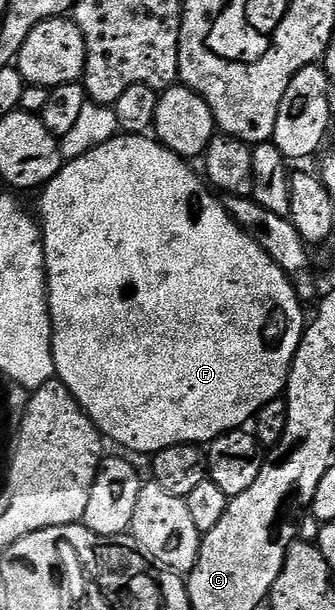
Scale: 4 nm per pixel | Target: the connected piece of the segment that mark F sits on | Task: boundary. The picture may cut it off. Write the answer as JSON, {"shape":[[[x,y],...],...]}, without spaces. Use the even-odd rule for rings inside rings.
{"shape":[[[118,134],[110,142],[102,142],[100,148],[90,150],[90,154],[82,154],[82,158],[74,158],[67,161],[64,167],[61,167],[60,173],[52,179],[50,186],[45,187],[39,193],[40,196],[40,216],[38,215],[38,223],[40,226],[40,235],[44,237],[44,271],[48,274],[48,313],[52,319],[52,349],[54,350],[54,362],[56,363],[56,376],[70,390],[72,397],[78,401],[84,413],[91,418],[97,430],[105,437],[108,436],[116,444],[121,444],[124,448],[129,448],[132,452],[148,452],[147,454],[155,454],[166,450],[170,446],[178,446],[179,444],[199,444],[207,446],[220,436],[225,436],[227,432],[235,432],[243,429],[244,424],[251,421],[262,410],[262,406],[266,406],[271,400],[281,399],[282,393],[288,386],[288,371],[292,369],[292,359],[300,345],[300,339],[306,327],[306,315],[302,309],[302,301],[296,296],[296,291],[288,276],[278,267],[270,258],[270,254],[266,254],[266,250],[262,250],[262,246],[258,246],[258,242],[252,239],[232,221],[232,216],[228,213],[227,207],[222,203],[221,197],[214,194],[213,189],[206,183],[205,177],[199,171],[196,172],[191,168],[189,161],[185,157],[179,156],[171,152],[168,147],[161,144],[159,140],[151,135],[127,135]]]}

